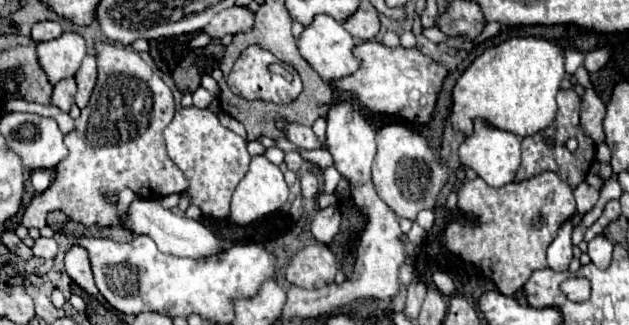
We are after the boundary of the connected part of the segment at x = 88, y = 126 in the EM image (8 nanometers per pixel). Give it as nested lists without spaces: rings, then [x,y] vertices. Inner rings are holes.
[[[96,42],[94,44],[96,62],[98,62],[98,82],[90,96],[88,106],[82,110],[82,116],[76,120],[74,132],[64,136],[64,144],[68,148],[68,156],[58,162],[56,178],[42,194],[34,196],[22,216],[22,226],[26,228],[44,228],[46,216],[52,210],[62,210],[74,222],[84,226],[118,226],[116,210],[112,200],[118,198],[120,190],[132,188],[142,198],[160,198],[166,194],[180,194],[186,190],[188,182],[180,168],[168,158],[164,146],[164,128],[172,122],[176,106],[170,88],[162,82],[162,78],[152,72],[152,68],[140,58],[140,54],[128,46],[112,44],[112,42]]]

